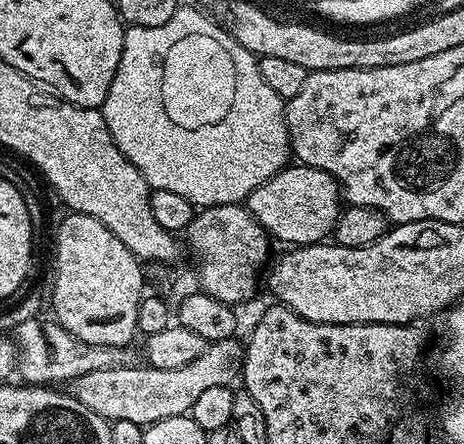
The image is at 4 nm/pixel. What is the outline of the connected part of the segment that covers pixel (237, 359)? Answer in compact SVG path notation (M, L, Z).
M235 337L210 342L206 351L197 355L193 363L185 363L185 367L153 367L146 363L136 363L133 367L89 371L89 375L81 375L70 382L69 389L78 401L85 403L85 407L89 407L89 411L101 415L108 423L125 419L128 423L137 423L146 427L161 419L190 414L193 402L201 396L201 391L206 391L208 387L230 386L231 380L234 377L236 380L240 376L243 367L244 346L240 342L238 345L237 342Z

